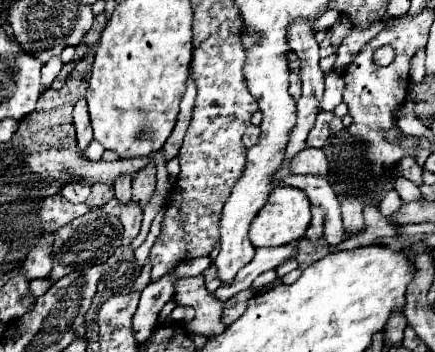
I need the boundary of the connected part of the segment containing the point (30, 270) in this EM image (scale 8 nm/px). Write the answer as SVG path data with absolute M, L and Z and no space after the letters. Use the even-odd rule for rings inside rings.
M43 235L41 241L29 251L23 263L23 275L31 279L43 279L51 271L51 243L53 235Z

